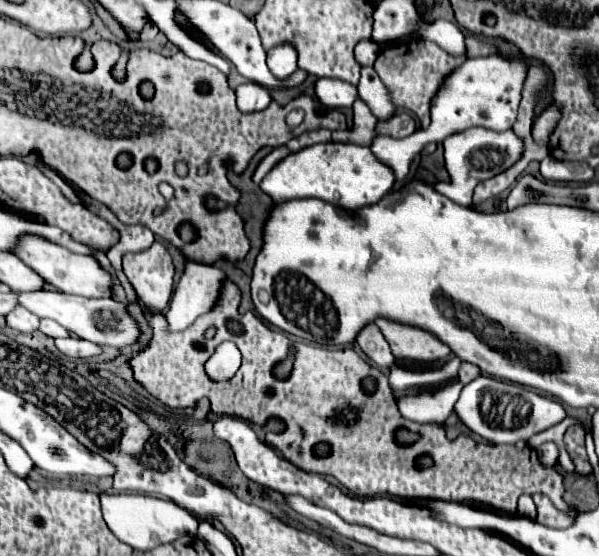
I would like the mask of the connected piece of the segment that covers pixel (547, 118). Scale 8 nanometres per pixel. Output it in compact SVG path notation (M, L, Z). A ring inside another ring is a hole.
M557 107L545 109L545 111L536 118L532 125L531 134L537 144L548 146L549 131L555 127L557 119L559 119Z

